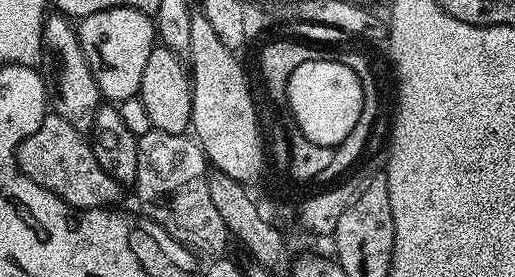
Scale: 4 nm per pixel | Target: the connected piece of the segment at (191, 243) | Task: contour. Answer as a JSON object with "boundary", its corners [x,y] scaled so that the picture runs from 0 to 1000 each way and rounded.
{"boundary":[[[285,462],[283,484],[268,495],[268,726],[276,736],[274,765],[305,812],[315,812],[334,863],[392,935],[429,928],[441,910],[443,845],[427,762],[412,733],[412,700],[404,690],[404,585],[392,527],[375,491],[328,480],[309,466]]]}

